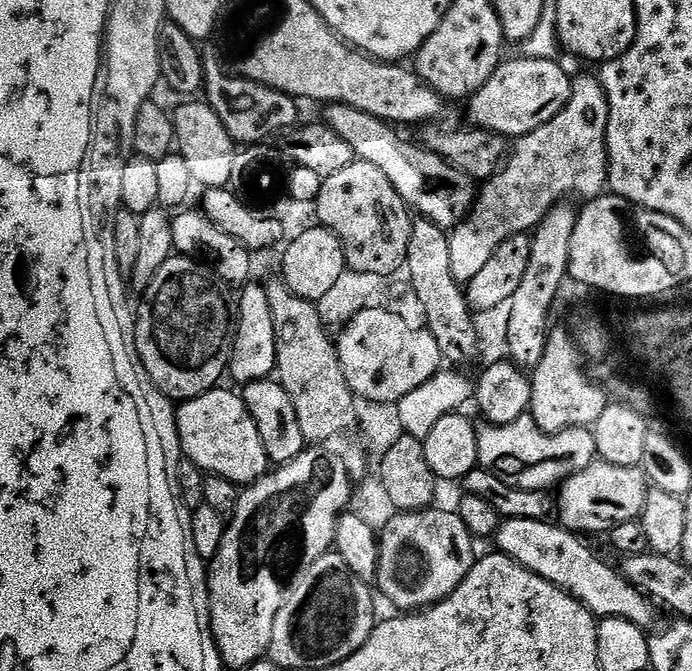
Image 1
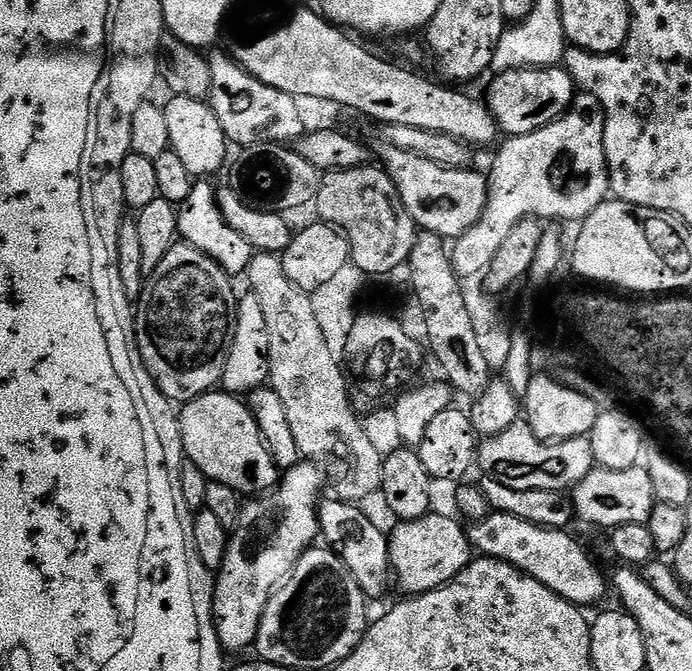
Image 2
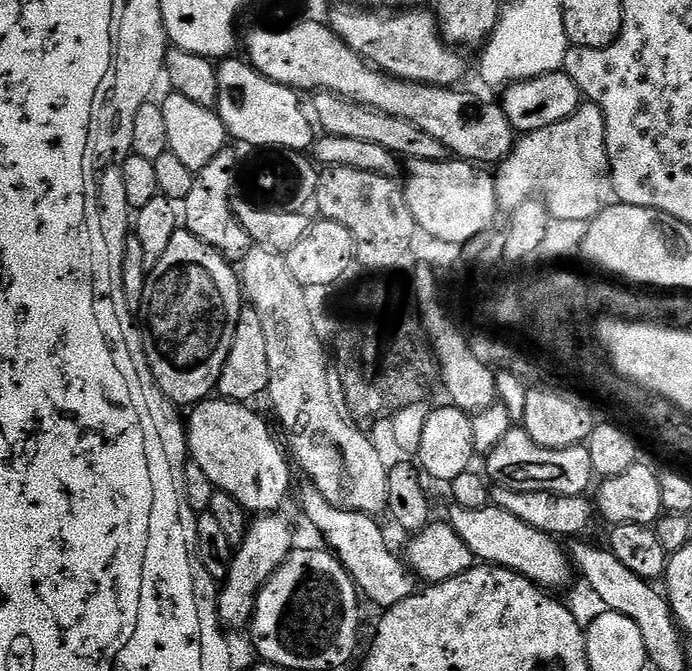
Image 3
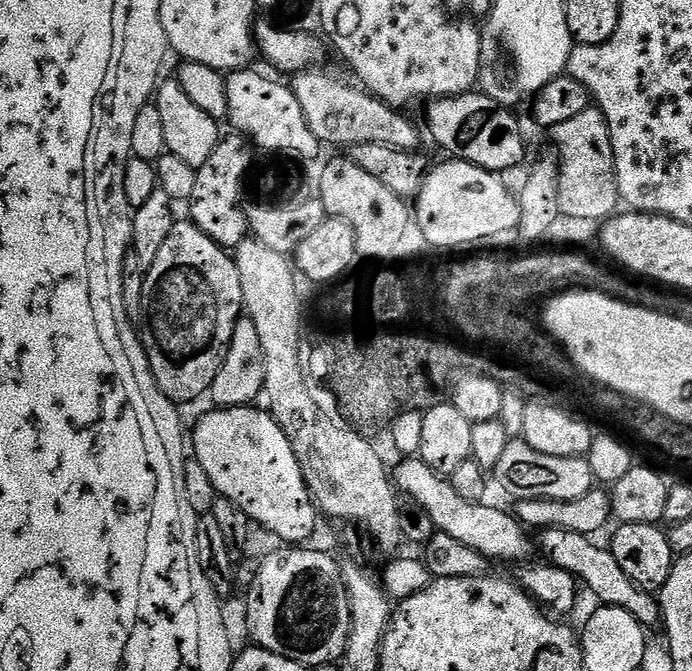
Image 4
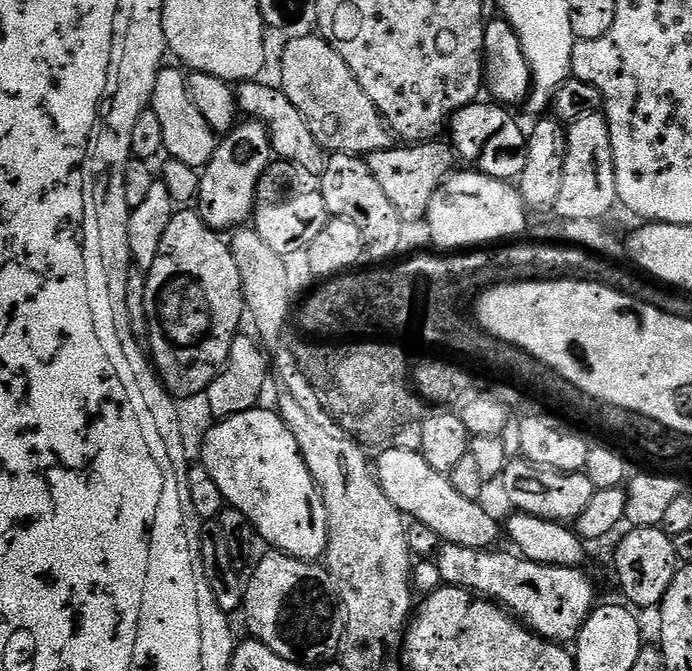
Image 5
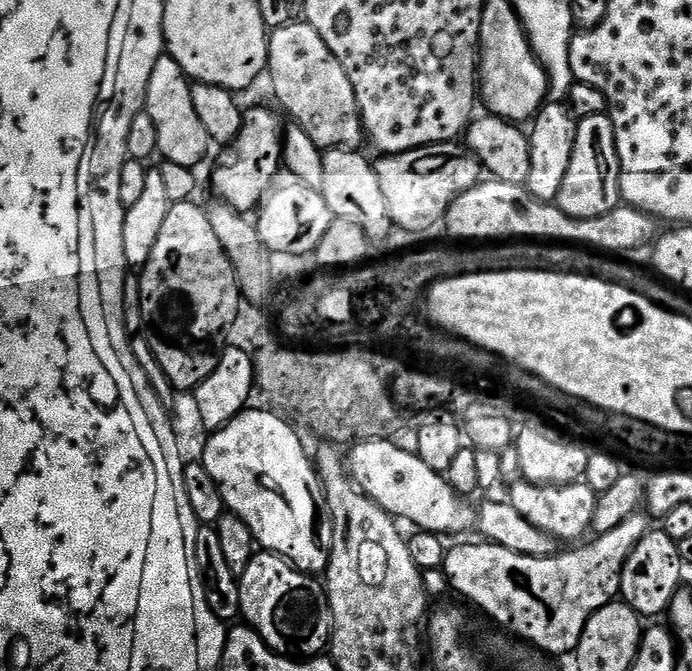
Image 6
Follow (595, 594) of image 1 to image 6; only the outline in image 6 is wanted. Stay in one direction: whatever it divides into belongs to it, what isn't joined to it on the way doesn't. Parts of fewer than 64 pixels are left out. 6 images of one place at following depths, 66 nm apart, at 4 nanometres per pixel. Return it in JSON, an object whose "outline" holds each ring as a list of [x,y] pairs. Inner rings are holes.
{"outline":[[[391,439],[362,440],[351,445],[350,452],[352,457],[349,455],[346,463],[352,479],[393,518],[409,520],[421,532],[445,534],[467,530],[470,524],[469,501],[455,492],[441,473],[430,470],[416,453],[394,446]]]}

